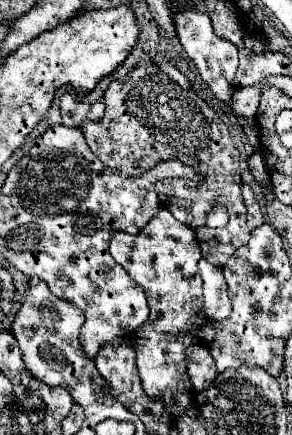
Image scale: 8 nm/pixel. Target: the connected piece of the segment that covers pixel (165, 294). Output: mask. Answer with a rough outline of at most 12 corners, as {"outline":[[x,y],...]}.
{"outline":[[161,209],[111,255],[143,287],[143,389],[177,419],[209,321],[195,231]]}

